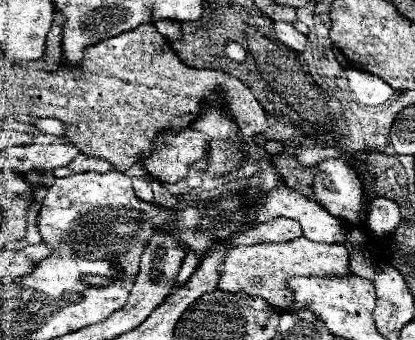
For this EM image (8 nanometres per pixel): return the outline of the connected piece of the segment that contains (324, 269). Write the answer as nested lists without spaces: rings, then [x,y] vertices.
[[[306,237],[286,241],[286,243],[256,243],[256,245],[246,245],[246,247],[232,247],[228,251],[228,257],[224,261],[224,273],[220,277],[218,289],[224,291],[246,291],[252,295],[264,297],[272,305],[288,307],[288,291],[284,289],[286,277],[294,275],[344,275],[350,273],[348,267],[348,249],[340,243],[328,245],[328,243],[312,243]]]

